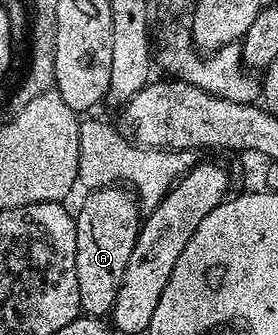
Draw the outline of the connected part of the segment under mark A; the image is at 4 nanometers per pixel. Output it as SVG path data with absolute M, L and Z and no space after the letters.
M119 184L93 189L87 196L81 203L80 210L77 208L74 213L78 295L80 308L87 316L104 319L111 314L114 299L122 283L122 275L126 275L126 263L130 263L130 251L134 251L134 243L140 230L142 206L135 192Z

